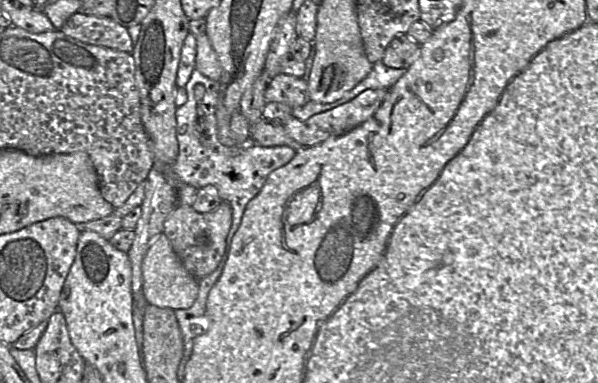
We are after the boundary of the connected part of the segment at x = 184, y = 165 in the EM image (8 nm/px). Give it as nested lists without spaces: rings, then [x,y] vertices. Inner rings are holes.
[[[194,69],[188,83],[185,86],[185,89],[187,92],[187,101],[185,104],[177,107],[176,109],[176,136],[178,140],[179,152],[174,164],[172,165],[172,173],[174,173],[174,175],[182,182],[191,185],[198,190],[207,185],[215,186],[221,199],[230,204],[232,209],[232,225],[226,239],[228,248],[231,244],[233,235],[240,226],[247,204],[261,191],[269,174],[275,169],[289,163],[294,158],[297,151],[287,145],[260,146],[254,143],[252,140],[251,142],[241,144],[240,147],[223,145],[218,138],[218,124],[216,119],[216,110],[221,92],[220,83],[206,77],[197,69]],[[199,84],[204,86],[205,92],[201,98],[196,98],[195,87]]]

